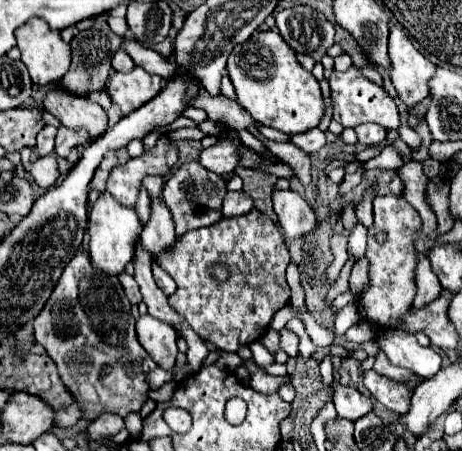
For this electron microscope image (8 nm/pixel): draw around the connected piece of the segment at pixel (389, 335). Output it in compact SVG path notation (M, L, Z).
M385 329L377 345L387 353L391 365L401 365L403 369L409 369L423 379L431 379L441 369L439 353L431 347L421 347L411 333Z

